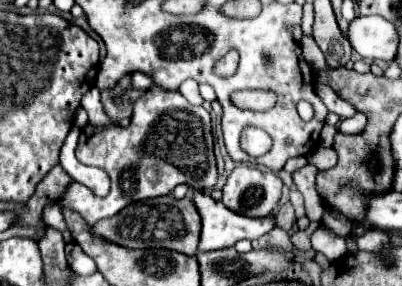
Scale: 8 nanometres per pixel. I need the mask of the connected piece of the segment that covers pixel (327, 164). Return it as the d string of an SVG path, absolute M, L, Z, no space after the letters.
M318 146L310 156L308 156L308 162L318 166L318 170L326 170L326 168L332 168L336 164L336 150L334 148L324 148L324 146Z

